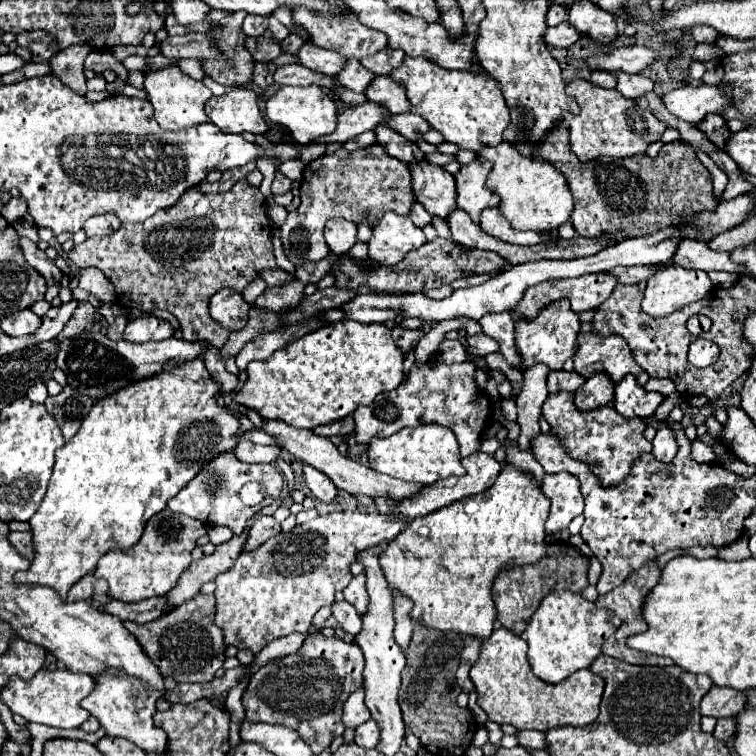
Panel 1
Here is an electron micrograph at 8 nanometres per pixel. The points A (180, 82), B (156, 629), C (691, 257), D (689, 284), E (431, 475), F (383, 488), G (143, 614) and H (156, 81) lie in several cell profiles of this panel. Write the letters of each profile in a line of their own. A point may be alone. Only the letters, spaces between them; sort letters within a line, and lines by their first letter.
A H
B
C
D
E
F
G

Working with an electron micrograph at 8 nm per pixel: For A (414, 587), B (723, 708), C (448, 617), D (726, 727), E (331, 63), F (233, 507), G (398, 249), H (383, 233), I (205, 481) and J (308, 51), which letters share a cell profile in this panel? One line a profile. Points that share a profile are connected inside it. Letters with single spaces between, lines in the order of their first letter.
A C
B
D
E J
F I
G H

